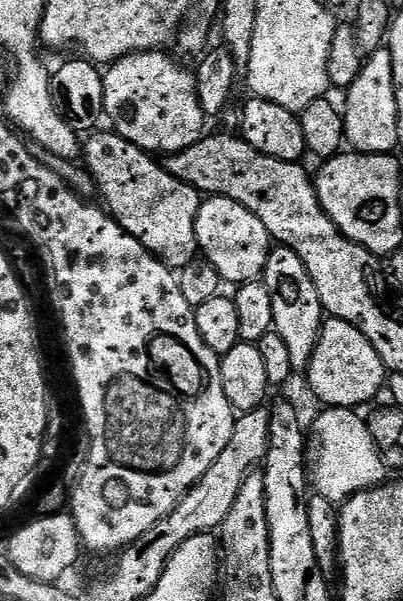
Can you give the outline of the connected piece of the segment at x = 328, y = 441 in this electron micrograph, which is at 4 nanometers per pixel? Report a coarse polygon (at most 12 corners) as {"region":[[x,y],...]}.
{"region":[[352,408],[317,416],[316,495],[338,506],[387,480]]}

